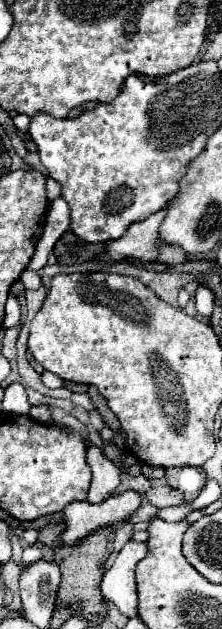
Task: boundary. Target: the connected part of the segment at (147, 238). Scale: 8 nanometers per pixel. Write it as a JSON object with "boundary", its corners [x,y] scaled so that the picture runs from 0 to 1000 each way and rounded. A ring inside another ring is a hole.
{"boundary":[[[748,329],[649,351],[595,355],[568,374],[477,386],[486,402],[450,409],[450,418],[505,418],[568,409],[694,415],[712,409],[721,390],[748,390],[739,380],[721,377],[721,358],[739,345],[748,345]]]}

